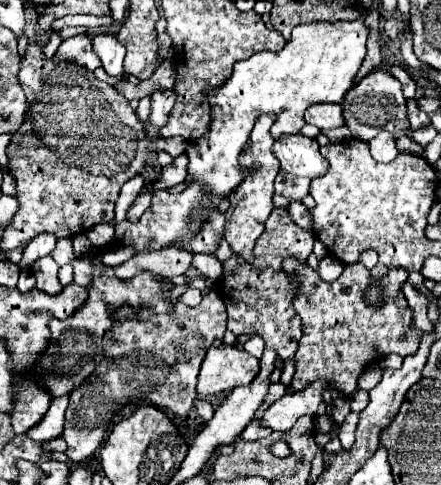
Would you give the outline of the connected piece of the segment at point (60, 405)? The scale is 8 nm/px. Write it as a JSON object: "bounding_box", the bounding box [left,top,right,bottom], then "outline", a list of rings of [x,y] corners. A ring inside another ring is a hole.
{"bounding_box":[25,398,69,442],"outline":[[[57,398],[51,402],[49,410],[45,412],[43,420],[39,424],[35,424],[31,430],[27,430],[25,434],[29,438],[33,438],[35,442],[43,442],[43,440],[53,440],[57,436],[61,436],[63,430],[63,414],[67,410],[69,398]]]}

